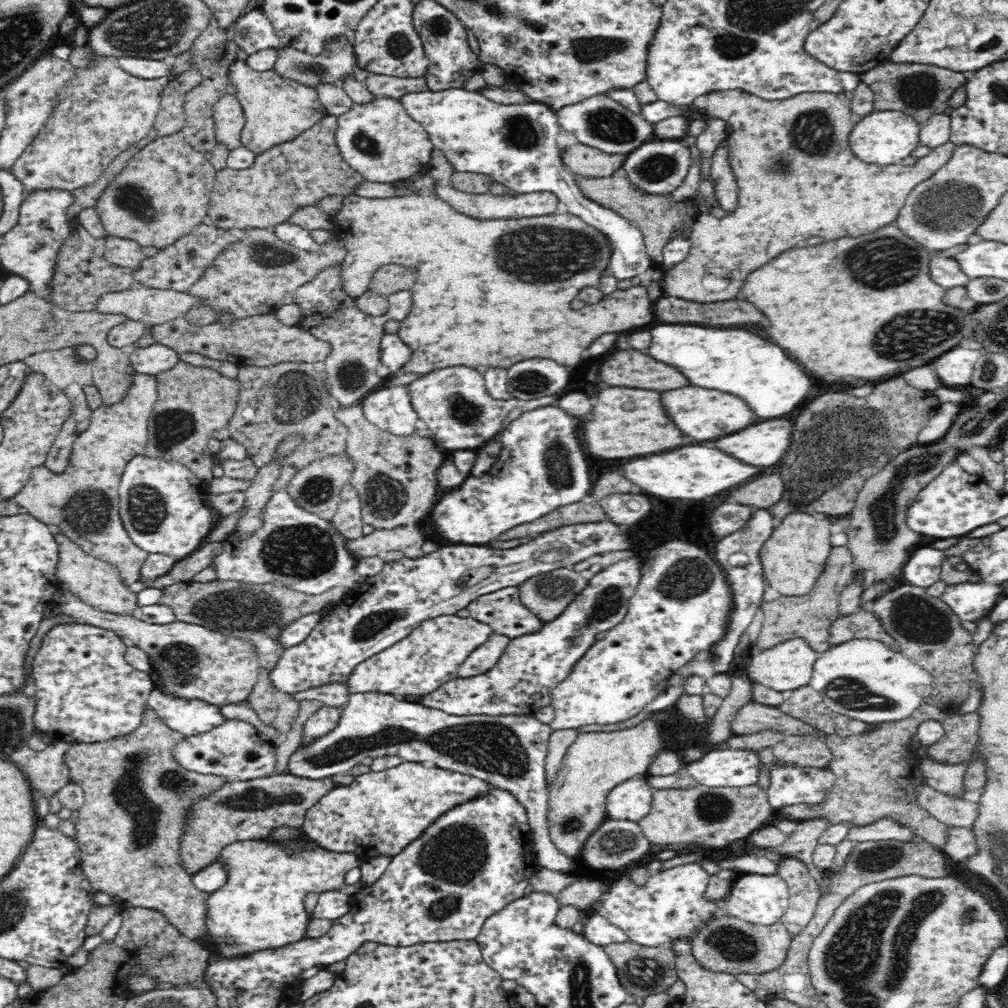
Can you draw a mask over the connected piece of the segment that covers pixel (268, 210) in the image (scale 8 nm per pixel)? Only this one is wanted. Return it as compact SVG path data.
M326 115L294 140L276 144L276 146L256 154L254 164L248 168L233 169L227 166L222 170L215 170L215 182L210 195L207 221L218 228L224 229L273 229L277 224L288 221L298 209L317 206L320 199L325 199L332 195L345 197L355 194L357 188L368 180L365 180L360 172L355 171L341 157L335 139L337 126L337 117Z

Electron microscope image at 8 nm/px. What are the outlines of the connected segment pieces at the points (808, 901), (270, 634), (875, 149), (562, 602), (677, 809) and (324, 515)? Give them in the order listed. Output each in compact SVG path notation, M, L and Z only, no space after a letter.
M784 857L777 864L777 874L787 882L789 888L789 907L780 922L786 927L786 931L790 933L790 938L793 939L813 919L821 893L814 877L810 874L808 866L796 858Z
M218 579L210 582L179 582L161 591L158 604L172 608L177 621L200 625L211 631L252 643L258 654L261 670L246 702L266 725L268 704L274 704L274 698L284 698L284 692L278 690L269 679L271 670L277 665L285 650L281 643L282 630L303 616L312 613L323 614L330 606L345 603L350 593L344 586L335 586L322 594L304 594L282 584L250 584L238 580Z
M895 110L876 111L860 119L849 136L849 145L852 152L862 162L882 166L900 163L910 156L916 148L921 146L919 134L921 124L905 112Z
M566 567L550 571L538 576L538 578L528 579L525 583L518 586L521 592L522 604L527 606L532 612L535 612L544 623L553 621L590 584L590 576L594 576L594 572L586 572L586 574L582 572L582 576L580 576L572 568Z
M760 786L748 788L706 788L654 790L650 812L637 821L642 834L652 844L698 844L715 848L746 839L775 813Z
M347 455L322 457L294 472L285 491L300 508L330 522L337 514L341 490L349 482L354 465Z

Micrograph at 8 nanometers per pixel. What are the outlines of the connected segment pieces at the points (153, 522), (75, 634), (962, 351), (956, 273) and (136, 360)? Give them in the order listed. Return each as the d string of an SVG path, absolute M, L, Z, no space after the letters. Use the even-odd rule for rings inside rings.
M134 456L126 464L122 482L120 482L120 518L132 542L143 551L162 553L177 561L186 558L204 544L211 533L212 504L210 493L204 482L198 482L195 474L186 466L175 460L160 456Z
M64 624L50 629L31 666L30 689L34 695L35 729L46 734L52 742L74 744L108 742L138 730L155 683L148 672L134 668L125 659L125 643L126 640L114 631L89 624Z
M954 348L936 360L936 372L940 381L950 388L970 385L976 361L982 352L970 348Z
M945 252L932 253L930 277L936 284L950 289L956 286L966 286L970 282L970 277L966 277L958 261L951 253Z
M156 343L134 349L129 359L136 373L156 376L174 368L180 361L180 355L170 347Z

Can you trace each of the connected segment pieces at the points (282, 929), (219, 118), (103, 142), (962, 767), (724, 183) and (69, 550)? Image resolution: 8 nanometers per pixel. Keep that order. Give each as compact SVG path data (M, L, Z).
M306 834L296 840L296 847L282 847L269 839L240 840L222 850L219 857L226 869L226 884L209 893L206 904L206 936L201 939L202 946L224 959L245 957L256 951L284 947L302 940L311 916L304 909L304 897L310 892L339 891L348 885L345 876L349 870L361 866L361 860L352 852L331 852L315 843Z
M224 95L213 106L216 140L227 144L228 150L242 146L238 134L244 125L244 113L240 101L234 95Z
M98 55L95 60L94 66L92 68L78 69L77 75L66 85L62 90L60 90L59 101L57 102L57 107L53 110L51 117L46 123L45 129L40 131L35 137L29 147L20 155L20 158L11 166L11 171L22 181L25 186L26 192L33 190L42 190L42 188L60 188L62 190L74 190L82 187L90 186L93 182L96 182L100 175L109 167L109 164L125 150L128 150L133 146L134 143L142 140L148 133L151 132L153 126L155 125L155 120L157 118L159 108L161 105L161 92L164 87L168 86L169 82L172 82L179 74L170 74L168 76L163 76L162 78L155 78L152 80L146 80L138 78L137 76L132 76L129 72L116 68L112 65L112 62L108 57L103 57Z
M925 756L918 763L918 769L927 785L936 791L962 798L965 793L963 777L968 764L936 763Z
M725 140L714 151L711 176L715 182L715 193L721 208L727 213L734 212L738 206L738 187L735 186L734 173L728 163L728 145Z
M51 525L51 531L55 533L55 539L59 544L59 561L57 564L57 577L62 589L74 593L82 602L96 607L105 613L130 615L139 606L137 593L128 589L118 569L103 560L86 554L76 543L66 538L58 528Z

